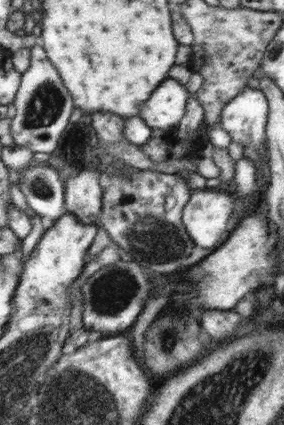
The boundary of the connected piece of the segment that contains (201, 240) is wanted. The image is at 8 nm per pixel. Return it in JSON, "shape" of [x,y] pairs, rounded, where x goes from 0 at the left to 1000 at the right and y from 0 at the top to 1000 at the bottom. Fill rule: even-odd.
{"shape":[[[683,445],[648,482],[641,518],[676,569],[697,584],[754,584],[803,558],[803,532],[817,522],[820,466],[775,447]]]}

